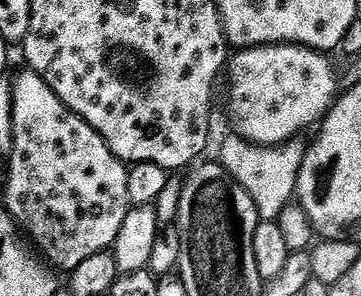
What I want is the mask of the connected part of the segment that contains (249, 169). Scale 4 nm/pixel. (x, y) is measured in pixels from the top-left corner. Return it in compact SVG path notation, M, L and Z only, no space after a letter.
M229 135L222 147L220 166L253 197L260 220L274 222L294 198L298 188L300 167L306 155L306 142L294 139L283 146L258 146L236 135Z

